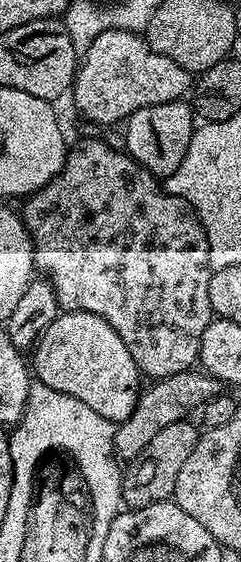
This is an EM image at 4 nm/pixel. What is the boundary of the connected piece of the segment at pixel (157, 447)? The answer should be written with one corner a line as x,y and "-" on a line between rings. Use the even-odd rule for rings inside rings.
186,419
179,423
171,423
171,427
163,427
134,461
128,462
121,479
121,499
130,509
147,507
151,503
168,501
175,491
175,479
179,479
179,470
183,467
187,455
195,447
199,429
192,425
192,420

